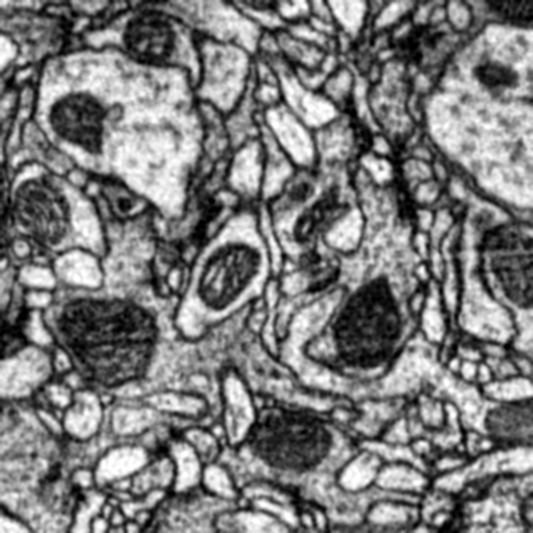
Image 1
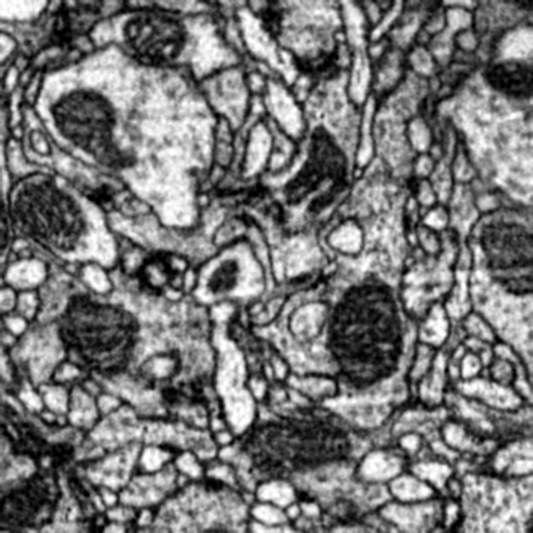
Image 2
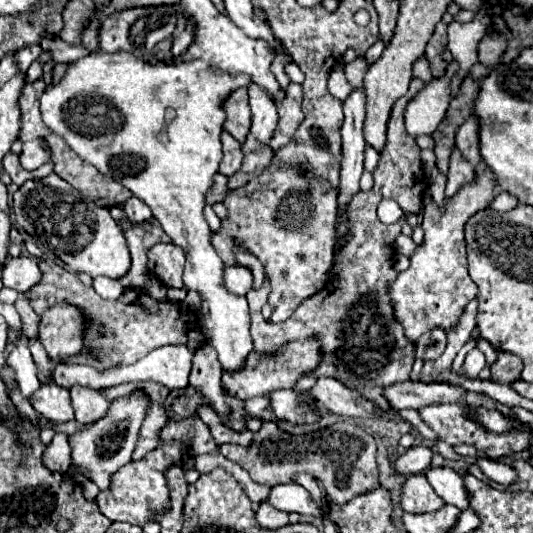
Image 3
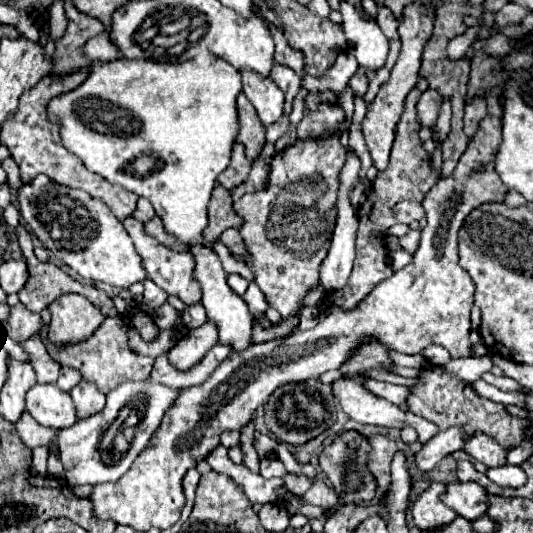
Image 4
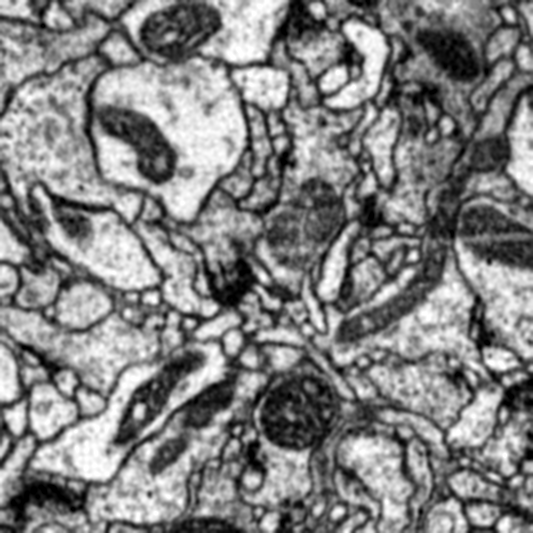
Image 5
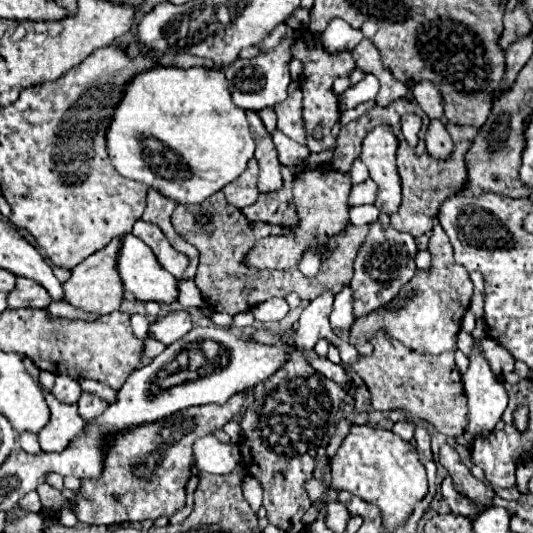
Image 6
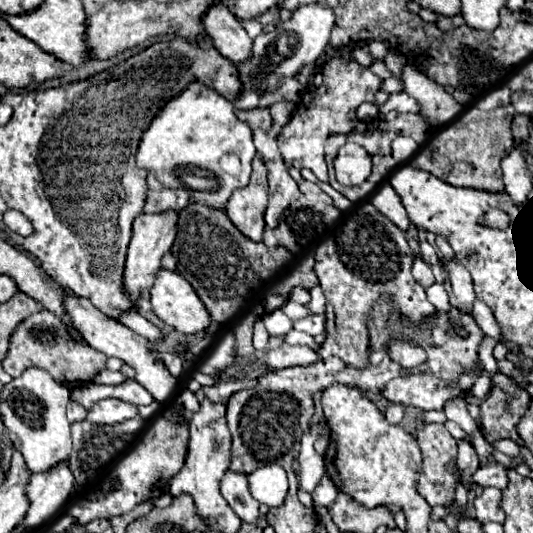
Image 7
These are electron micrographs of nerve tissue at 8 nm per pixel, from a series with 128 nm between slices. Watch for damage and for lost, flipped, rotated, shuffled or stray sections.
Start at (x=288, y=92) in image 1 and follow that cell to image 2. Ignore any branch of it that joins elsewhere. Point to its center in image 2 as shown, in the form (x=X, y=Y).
(x=255, y=28)

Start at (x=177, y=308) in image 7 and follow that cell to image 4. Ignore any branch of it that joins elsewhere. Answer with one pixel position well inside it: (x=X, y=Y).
(x=80, y=229)

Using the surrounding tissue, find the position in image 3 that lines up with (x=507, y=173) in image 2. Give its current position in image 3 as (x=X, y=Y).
(x=507, y=173)

